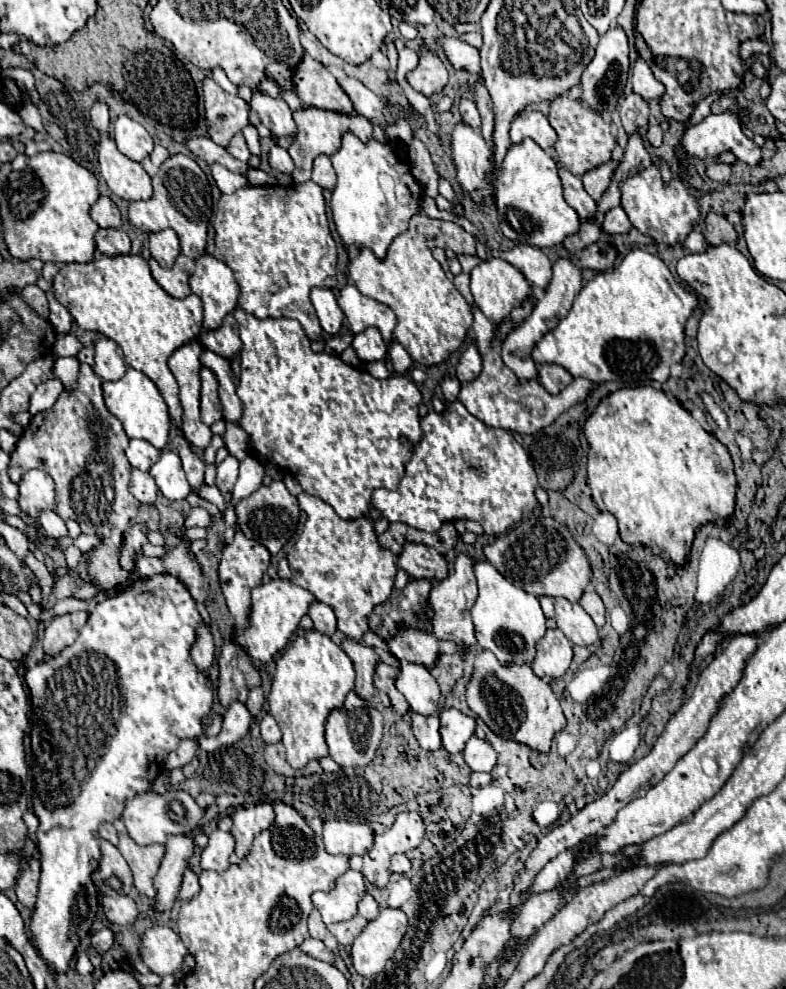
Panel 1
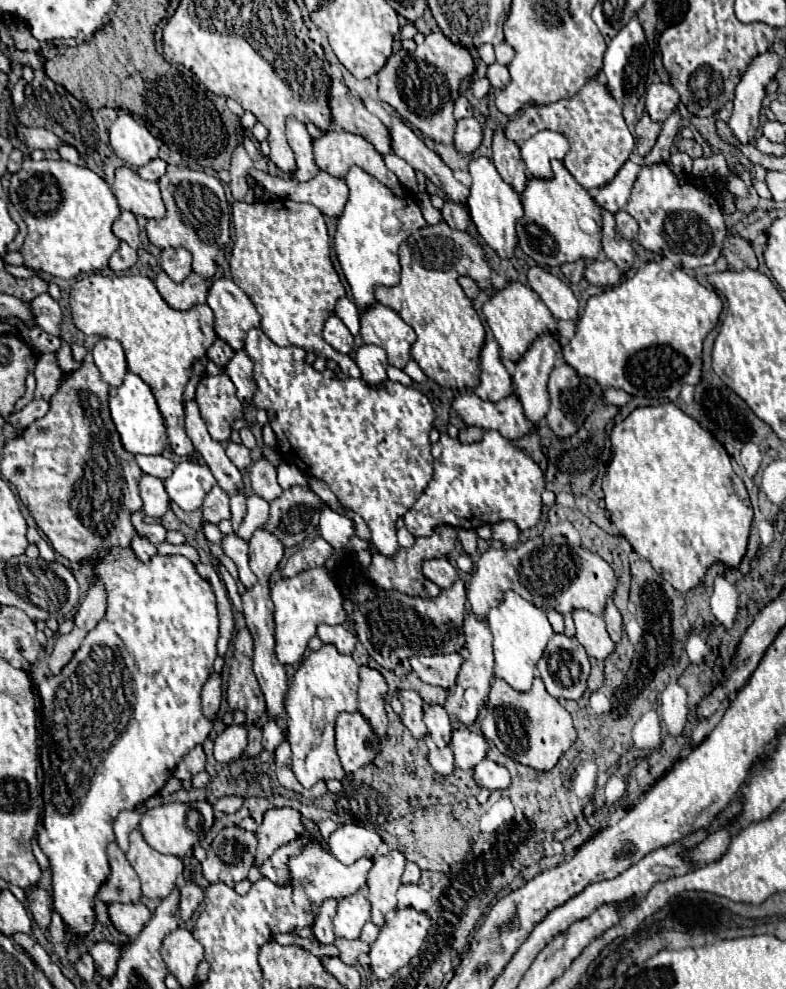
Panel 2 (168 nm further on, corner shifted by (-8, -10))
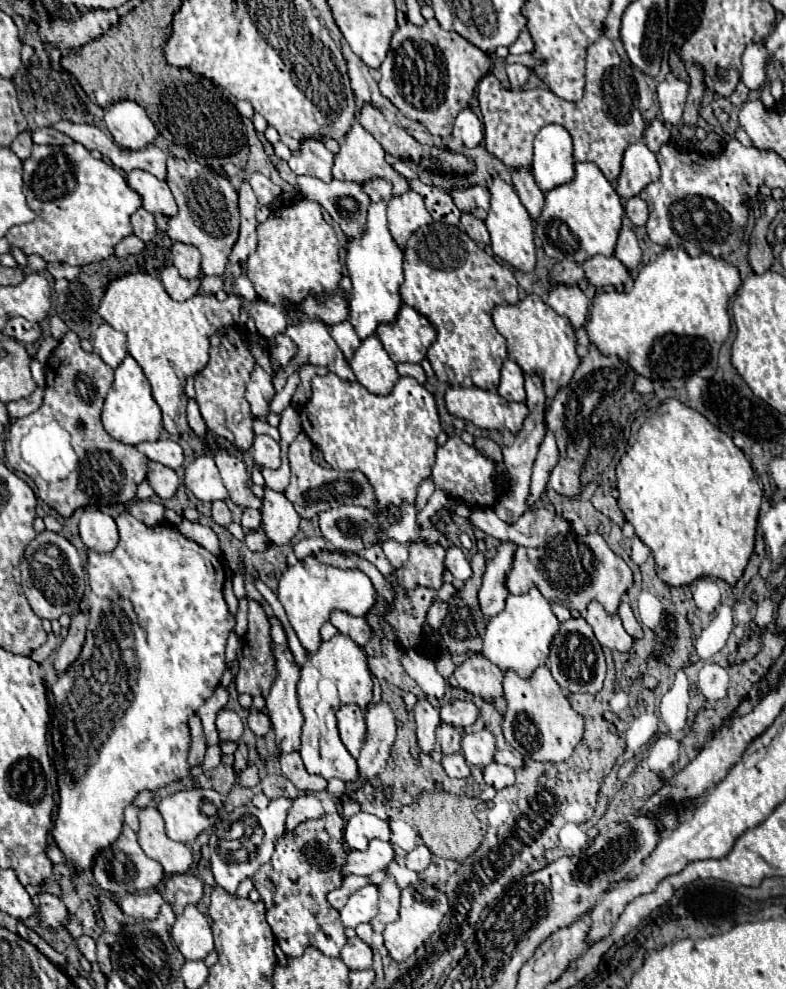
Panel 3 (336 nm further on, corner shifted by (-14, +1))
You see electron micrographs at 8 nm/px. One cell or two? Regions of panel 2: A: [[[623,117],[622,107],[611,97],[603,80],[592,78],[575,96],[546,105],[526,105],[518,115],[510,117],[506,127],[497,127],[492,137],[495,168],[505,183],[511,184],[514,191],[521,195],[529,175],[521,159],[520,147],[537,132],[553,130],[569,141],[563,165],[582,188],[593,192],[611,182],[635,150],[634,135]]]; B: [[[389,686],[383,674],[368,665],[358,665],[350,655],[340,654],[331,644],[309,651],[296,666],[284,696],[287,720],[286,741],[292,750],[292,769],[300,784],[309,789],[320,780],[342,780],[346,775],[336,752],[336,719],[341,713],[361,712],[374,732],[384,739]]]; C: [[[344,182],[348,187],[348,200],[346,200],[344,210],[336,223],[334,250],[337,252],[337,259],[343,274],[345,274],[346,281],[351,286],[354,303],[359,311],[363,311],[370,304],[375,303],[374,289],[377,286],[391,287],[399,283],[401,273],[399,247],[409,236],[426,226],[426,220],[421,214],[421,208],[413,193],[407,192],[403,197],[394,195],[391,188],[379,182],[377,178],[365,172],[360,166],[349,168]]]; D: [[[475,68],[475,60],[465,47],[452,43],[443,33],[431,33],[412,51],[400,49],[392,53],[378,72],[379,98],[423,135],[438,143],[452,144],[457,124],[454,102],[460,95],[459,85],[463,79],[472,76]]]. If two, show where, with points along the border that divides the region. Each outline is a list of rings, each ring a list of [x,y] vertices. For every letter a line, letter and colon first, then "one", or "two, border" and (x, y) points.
A: two, border (503, 128), (503, 132), (520, 146)
B: two, border (360, 665), (357, 670), (359, 677), (357, 687), (358, 710)
C: one
D: one

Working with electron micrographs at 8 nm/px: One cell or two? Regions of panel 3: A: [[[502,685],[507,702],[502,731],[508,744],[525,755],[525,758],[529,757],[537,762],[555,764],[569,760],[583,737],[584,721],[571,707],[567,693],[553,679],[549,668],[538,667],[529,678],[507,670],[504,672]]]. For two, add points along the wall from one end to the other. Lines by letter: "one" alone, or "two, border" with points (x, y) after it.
A: one

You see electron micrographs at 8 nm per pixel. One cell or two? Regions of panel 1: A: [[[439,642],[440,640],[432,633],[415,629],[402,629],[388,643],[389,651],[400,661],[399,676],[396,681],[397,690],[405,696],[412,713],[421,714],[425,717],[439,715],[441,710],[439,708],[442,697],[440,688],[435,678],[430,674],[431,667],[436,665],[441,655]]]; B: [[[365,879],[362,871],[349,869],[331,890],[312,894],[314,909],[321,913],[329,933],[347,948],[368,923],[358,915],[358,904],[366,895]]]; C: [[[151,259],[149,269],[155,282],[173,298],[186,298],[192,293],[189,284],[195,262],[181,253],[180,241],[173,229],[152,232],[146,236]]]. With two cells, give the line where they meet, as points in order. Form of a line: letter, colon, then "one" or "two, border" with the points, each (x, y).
A: two, border (400, 661), (424, 665), (429, 669)
B: two, border (357, 915), (355, 914), (344, 921), (331, 922), (327, 925)
C: two, border (180, 252), (170, 267), (163, 267), (152, 256)

